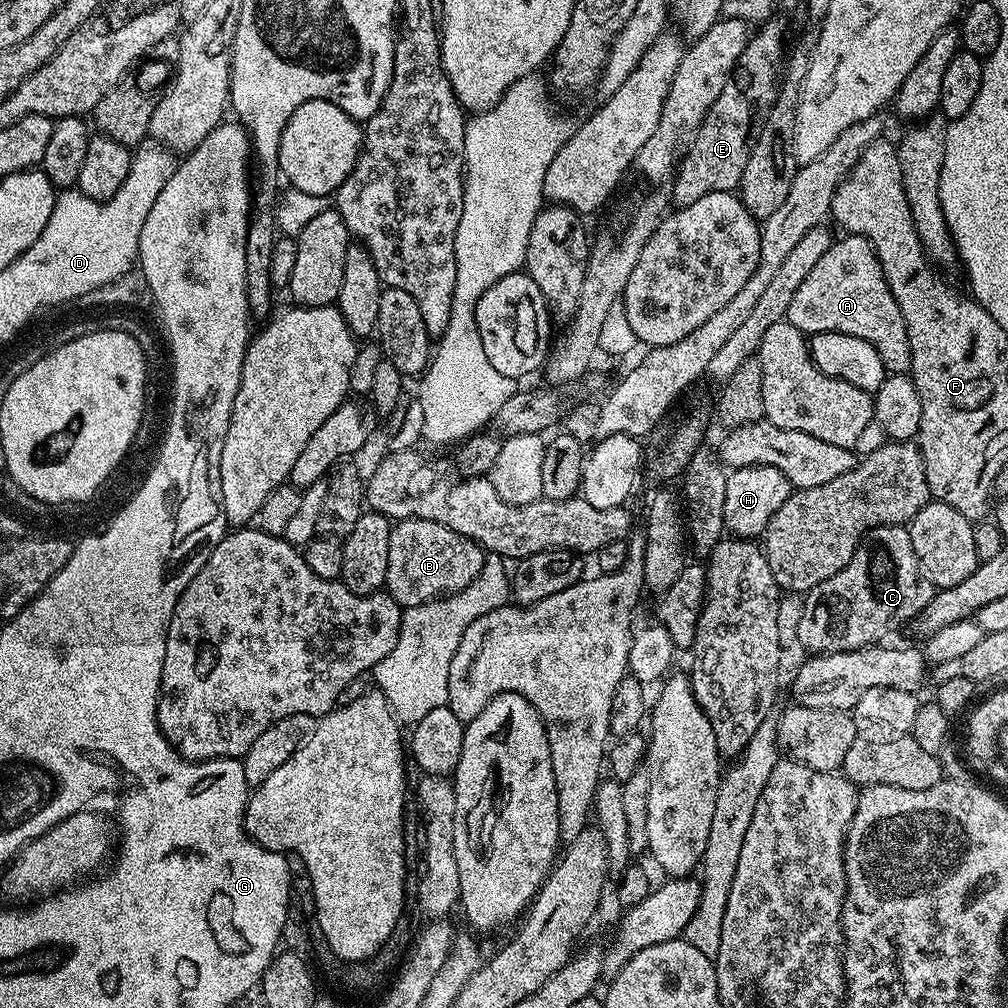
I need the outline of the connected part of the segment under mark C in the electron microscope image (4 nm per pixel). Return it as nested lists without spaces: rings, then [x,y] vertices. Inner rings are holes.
[[[884,524],[865,532],[860,545],[854,550],[850,562],[838,570],[826,582],[818,582],[804,596],[804,613],[798,626],[798,644],[808,654],[856,651],[868,645],[879,645],[895,628],[915,620],[916,616],[930,602],[934,585],[924,577],[910,534],[903,524]]]

